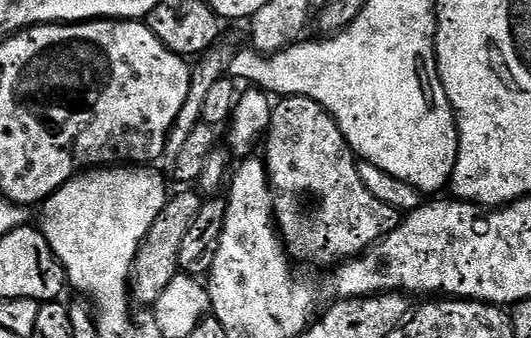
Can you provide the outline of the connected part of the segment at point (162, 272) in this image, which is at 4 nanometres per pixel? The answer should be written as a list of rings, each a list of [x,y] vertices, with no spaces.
[[[178,189],[175,195],[173,192],[167,198],[164,209],[160,209],[160,217],[152,221],[152,229],[148,229],[138,250],[134,269],[130,272],[130,294],[133,302],[138,302],[146,309],[153,308],[160,293],[164,293],[164,289],[168,289],[168,285],[172,285],[172,281],[180,274],[180,248],[188,229],[192,229],[203,202],[203,196],[194,189]]]

